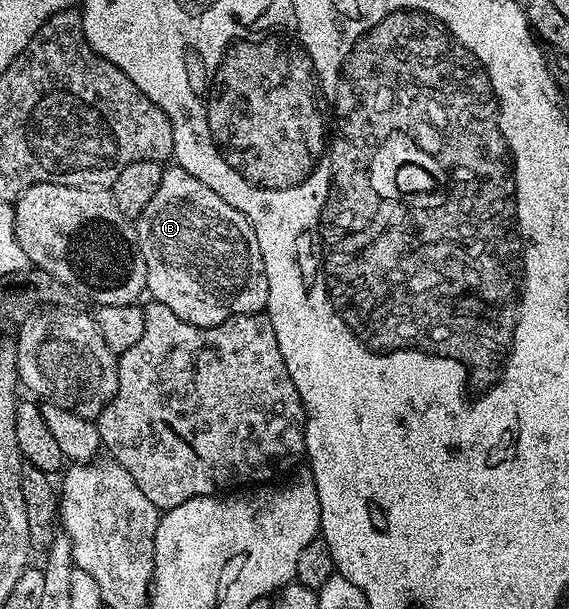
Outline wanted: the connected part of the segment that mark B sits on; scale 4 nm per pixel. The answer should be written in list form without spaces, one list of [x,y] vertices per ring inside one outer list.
[[[178,166],[163,168],[153,198],[141,210],[134,221],[135,237],[139,239],[139,253],[145,258],[147,271],[146,291],[157,304],[169,306],[177,318],[199,328],[211,328],[225,322],[231,316],[250,312],[263,312],[269,298],[269,282],[265,278],[265,262],[261,258],[261,246],[257,234],[247,221],[225,198],[213,194],[205,182],[193,178],[193,174]]]

